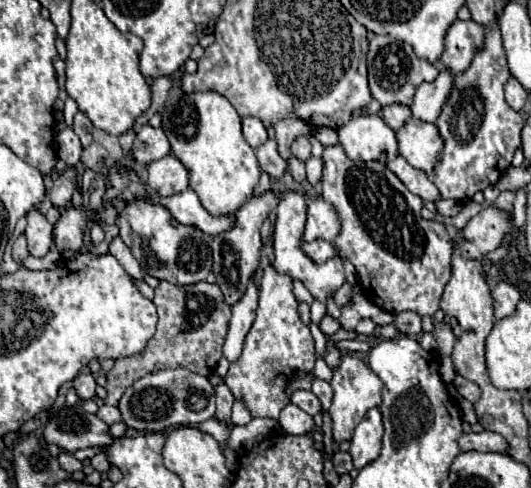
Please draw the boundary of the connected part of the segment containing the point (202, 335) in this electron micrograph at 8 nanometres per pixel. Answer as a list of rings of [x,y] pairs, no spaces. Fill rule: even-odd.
[[[160,281],[158,287],[154,289],[154,299],[152,299],[152,303],[154,303],[156,309],[158,309],[158,325],[156,325],[156,333],[154,333],[154,337],[146,343],[144,351],[140,351],[140,353],[136,353],[136,355],[130,355],[130,357],[120,357],[120,359],[116,359],[112,371],[106,375],[106,379],[108,379],[108,383],[106,383],[106,393],[108,393],[108,395],[106,395],[106,399],[104,399],[106,405],[118,405],[118,401],[120,401],[124,389],[126,389],[132,381],[136,381],[136,379],[140,379],[140,377],[144,377],[144,375],[148,375],[148,373],[152,373],[152,371],[156,371],[156,369],[166,369],[166,367],[186,367],[186,369],[190,369],[190,371],[196,373],[196,375],[210,377],[210,375],[214,373],[218,361],[222,359],[222,345],[224,345],[224,339],[226,339],[226,333],[228,333],[228,321],[230,321],[230,305],[224,305],[224,297],[220,297],[220,289],[218,289],[218,285],[210,285],[210,283],[206,283],[206,281],[200,281],[200,283],[194,283],[194,285],[172,285],[172,283],[168,283],[168,281]]]

